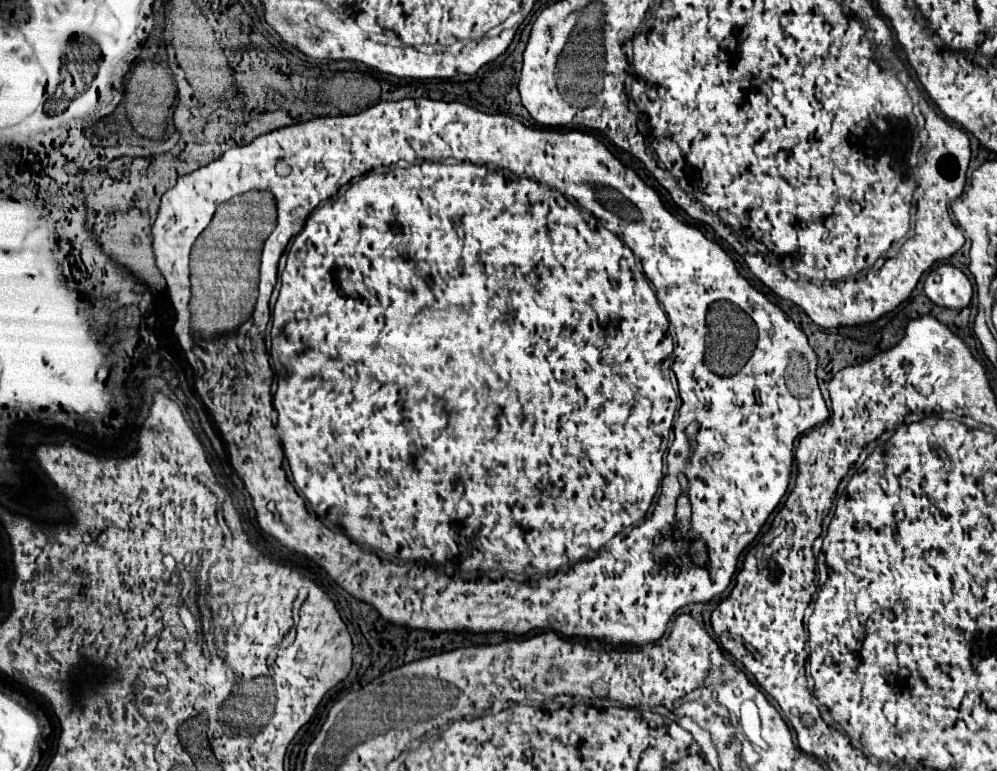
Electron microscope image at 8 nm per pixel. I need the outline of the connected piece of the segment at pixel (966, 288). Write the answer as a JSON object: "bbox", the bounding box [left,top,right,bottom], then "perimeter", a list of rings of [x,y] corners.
{"bbox":[924,263,972,309],"perimeter":[[[944,263],[934,267],[924,283],[926,295],[942,307],[956,307],[962,309],[972,299],[972,283],[964,271],[958,267]]]}

